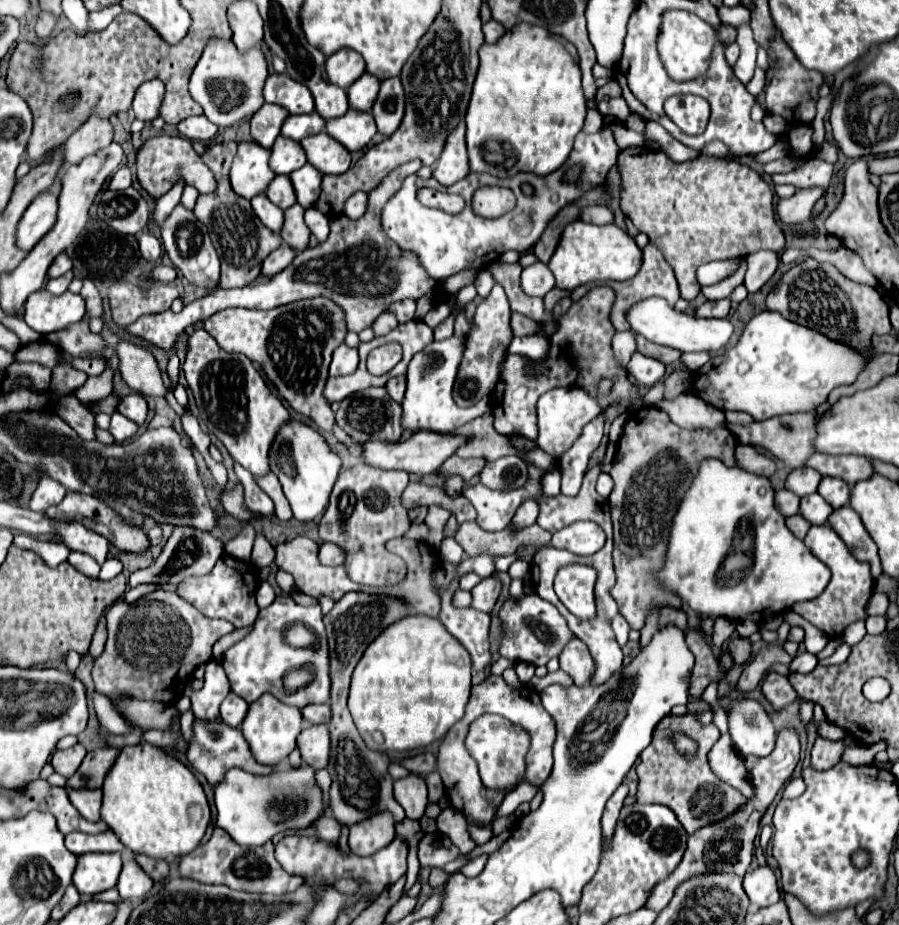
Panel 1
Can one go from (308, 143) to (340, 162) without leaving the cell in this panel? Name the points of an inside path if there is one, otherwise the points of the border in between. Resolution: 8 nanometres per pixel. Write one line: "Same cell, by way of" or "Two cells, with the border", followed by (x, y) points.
Same cell, by way of (324, 155)

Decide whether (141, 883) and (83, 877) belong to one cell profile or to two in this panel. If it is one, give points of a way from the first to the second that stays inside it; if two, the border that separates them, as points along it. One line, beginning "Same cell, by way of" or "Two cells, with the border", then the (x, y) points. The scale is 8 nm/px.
Two cells, with the border (116, 886), (123, 867), (124, 857)

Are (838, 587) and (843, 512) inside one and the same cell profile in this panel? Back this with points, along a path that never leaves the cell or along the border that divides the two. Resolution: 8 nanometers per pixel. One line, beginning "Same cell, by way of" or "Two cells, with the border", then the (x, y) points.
Two cells, with the border (828, 522), (830, 527), (838, 534), (838, 537), (844, 541), (850, 553), (858, 561), (866, 562), (870, 566), (871, 576), (875, 580)

